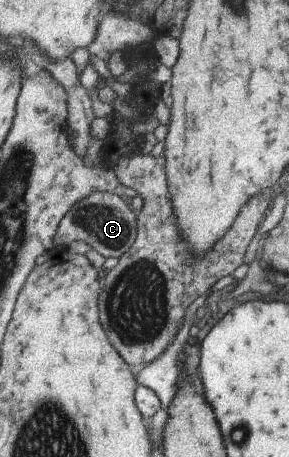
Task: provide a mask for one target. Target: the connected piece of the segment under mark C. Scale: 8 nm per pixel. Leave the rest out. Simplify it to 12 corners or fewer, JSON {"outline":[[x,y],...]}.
{"outline":[[107,191],[80,201],[56,246],[84,238],[121,259],[138,232],[136,214]]}

